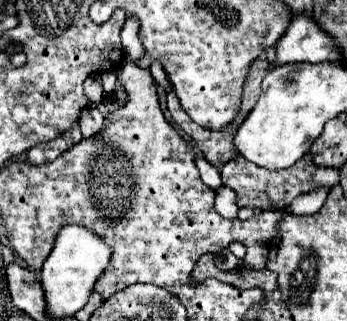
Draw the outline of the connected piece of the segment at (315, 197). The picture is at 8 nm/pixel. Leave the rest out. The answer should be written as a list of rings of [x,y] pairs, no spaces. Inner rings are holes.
[[[320,187],[320,189],[314,189],[310,193],[304,193],[304,195],[296,197],[286,211],[292,211],[296,215],[312,215],[322,207],[322,203],[326,199],[326,193],[328,193],[326,187]]]

